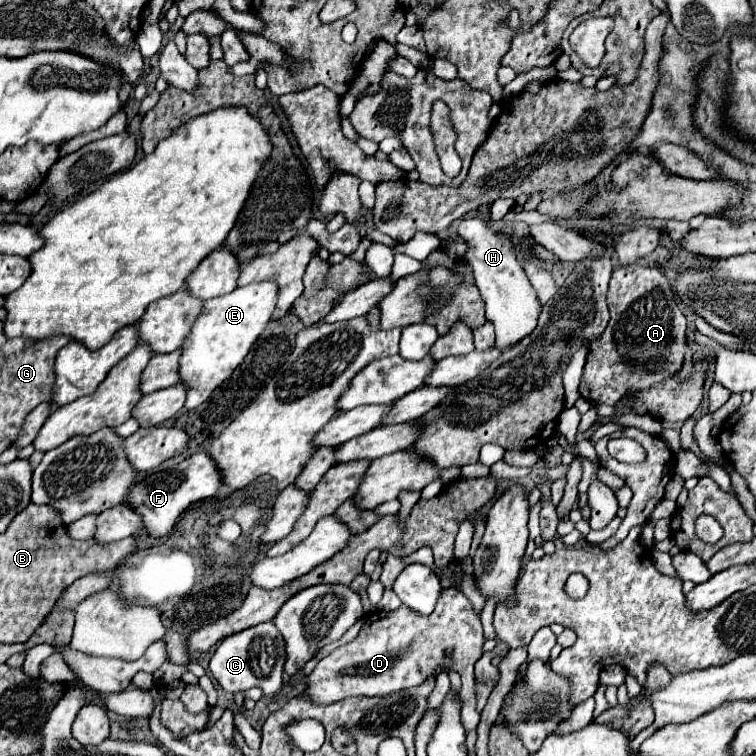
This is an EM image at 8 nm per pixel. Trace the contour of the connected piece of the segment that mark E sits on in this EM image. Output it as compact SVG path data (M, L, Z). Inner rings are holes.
M260 281L236 287L232 293L208 299L204 303L202 315L196 319L186 343L182 345L180 375L182 383L188 385L184 405L187 410L196 409L200 403L204 403L210 397L210 393L224 379L228 379L234 373L234 369L244 361L256 339L262 335L264 327L272 321L272 313L278 301L276 293L278 293L276 283Z

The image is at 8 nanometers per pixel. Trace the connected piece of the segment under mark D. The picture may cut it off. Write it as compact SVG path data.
M450 587L442 591L436 609L426 617L414 615L414 611L404 605L396 611L376 611L368 615L354 641L340 645L318 661L308 677L306 691L316 703L334 703L354 695L384 697L420 685L436 673L436 665L446 665L446 669L460 673L461 721L466 731L472 731L480 721L480 713L476 711L474 663L482 655L482 643L484 633L480 617L462 591Z

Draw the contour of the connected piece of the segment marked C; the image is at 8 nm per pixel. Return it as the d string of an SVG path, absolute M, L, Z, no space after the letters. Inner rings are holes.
M268 621L222 639L210 659L210 671L214 679L220 683L220 687L228 693L258 687L262 689L264 697L272 697L282 687L282 673L286 663L284 659L286 659L286 641L282 639L282 633L276 629L276 625Z

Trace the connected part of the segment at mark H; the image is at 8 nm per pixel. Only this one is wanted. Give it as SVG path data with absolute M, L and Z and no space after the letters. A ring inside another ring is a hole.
M482 217L464 219L458 227L458 233L468 245L462 261L470 265L474 273L476 287L480 289L480 295L486 303L486 319L490 319L496 327L496 343L500 343L502 349L508 349L510 345L518 343L518 339L530 335L530 331L536 327L540 315L536 291L530 285L520 261L516 259L516 245L512 243L510 235L494 233Z

